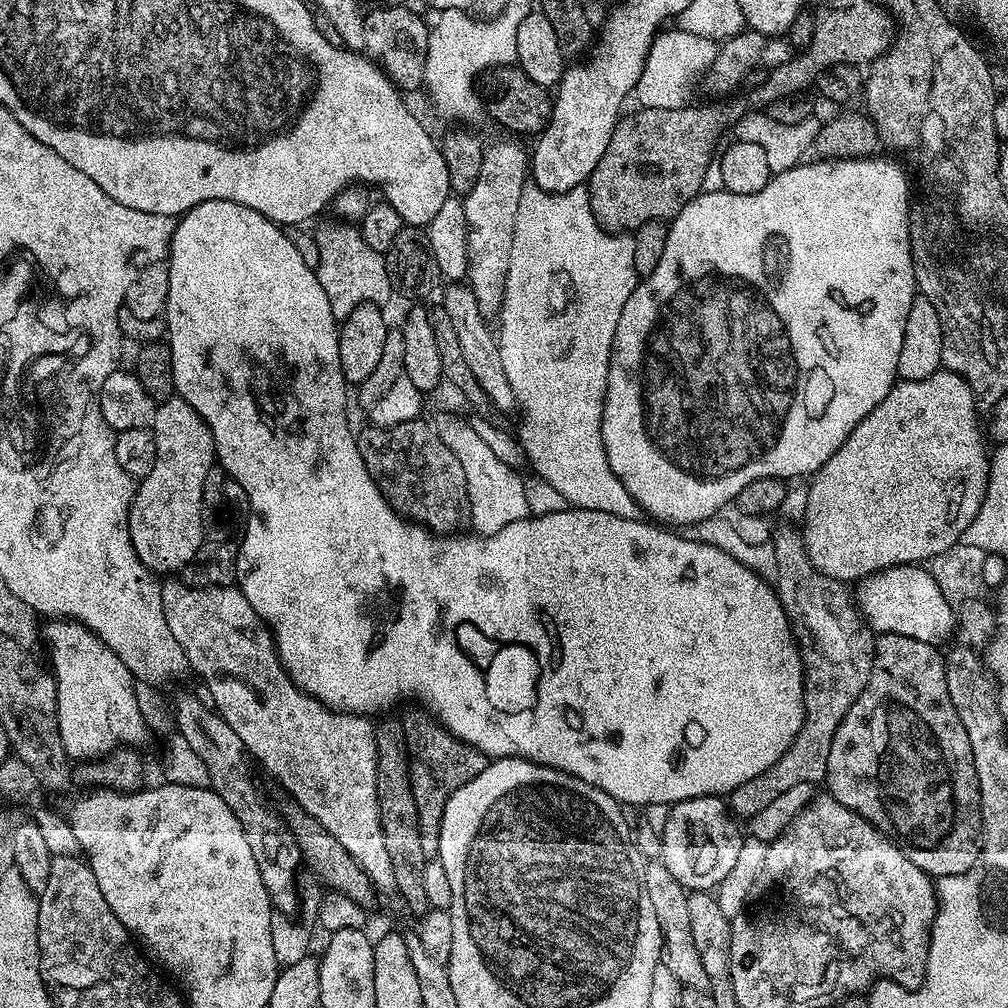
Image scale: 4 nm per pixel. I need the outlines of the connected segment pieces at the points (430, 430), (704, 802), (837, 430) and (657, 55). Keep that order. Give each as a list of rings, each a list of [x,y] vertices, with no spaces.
[[[417,418],[410,422],[402,422],[392,427],[378,427],[373,424],[355,435],[359,454],[374,483],[381,494],[386,497],[400,515],[411,521],[427,526],[432,530],[456,530],[463,521],[467,521],[468,495],[466,494],[466,478],[463,473],[462,462],[455,457],[453,450],[447,446],[435,427],[424,418]]]
[[[719,795],[695,796],[669,807],[666,826],[662,833],[660,855],[663,864],[670,870],[670,874],[674,874],[674,878],[686,890],[715,889],[724,881],[726,874],[730,874],[734,861],[738,859],[738,850],[740,849],[740,841],[742,839],[741,825],[739,828],[735,822],[737,823],[730,815],[727,803]]]
[[[820,158],[817,159],[817,164],[801,162],[795,168],[775,173],[772,179],[768,181],[768,184],[762,186],[762,190],[758,190],[754,194],[734,194],[727,190],[720,192],[701,191],[700,195],[695,196],[679,214],[672,217],[668,224],[666,250],[662,250],[662,258],[658,258],[658,266],[654,266],[652,273],[643,277],[637,283],[636,289],[633,290],[626,302],[626,306],[622,306],[622,318],[618,318],[618,326],[614,330],[612,357],[608,367],[608,385],[604,395],[604,409],[602,410],[602,422],[600,423],[602,426],[602,442],[606,450],[606,458],[610,462],[610,470],[614,470],[614,474],[620,479],[622,486],[626,486],[626,490],[630,490],[632,497],[635,498],[637,504],[647,515],[649,512],[650,515],[657,516],[657,518],[652,518],[668,526],[680,526],[676,524],[693,526],[699,523],[700,520],[709,519],[717,515],[721,511],[722,508],[720,507],[723,504],[731,505],[736,499],[738,490],[742,490],[742,486],[746,486],[754,478],[770,478],[771,476],[785,478],[790,475],[811,477],[812,473],[818,471],[828,461],[830,454],[838,451],[842,446],[842,442],[846,442],[846,438],[850,438],[854,426],[858,426],[858,422],[862,422],[862,418],[866,418],[866,414],[870,414],[870,410],[874,410],[874,406],[878,406],[878,402],[882,402],[882,398],[886,398],[886,394],[890,394],[892,387],[897,384],[898,354],[902,354],[902,338],[906,330],[906,318],[910,314],[910,306],[913,300],[918,295],[916,275],[912,265],[912,247],[908,241],[910,180],[903,167],[900,169],[898,165],[891,164],[888,160],[880,159],[826,160]]]
[[[677,26],[657,32],[652,40],[642,78],[638,78],[634,93],[635,103],[642,108],[682,108],[685,107],[684,91],[688,80],[705,73],[716,57],[717,41],[683,32]]]

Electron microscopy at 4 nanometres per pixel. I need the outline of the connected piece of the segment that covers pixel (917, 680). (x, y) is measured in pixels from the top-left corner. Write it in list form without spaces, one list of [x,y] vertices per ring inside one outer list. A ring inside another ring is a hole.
[[[885,632],[876,636],[876,657],[872,663],[872,673],[868,679],[866,701],[868,700],[868,728],[848,728],[841,726],[834,734],[834,742],[830,742],[830,758],[826,758],[826,774],[823,783],[828,784],[827,795],[833,796],[842,806],[854,810],[894,841],[900,849],[925,872],[927,876],[939,878],[950,874],[966,874],[966,870],[977,867],[982,860],[982,829],[980,827],[980,783],[974,766],[974,750],[970,742],[970,734],[966,734],[966,726],[962,726],[962,718],[958,718],[958,710],[954,702],[950,702],[950,690],[946,686],[946,670],[944,656],[935,644],[918,642],[918,638],[906,638],[902,634]]]

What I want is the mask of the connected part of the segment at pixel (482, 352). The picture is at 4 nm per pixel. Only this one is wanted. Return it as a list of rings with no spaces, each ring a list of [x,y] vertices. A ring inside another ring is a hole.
[[[464,282],[449,283],[443,289],[444,300],[442,307],[446,314],[450,314],[450,319],[454,322],[454,331],[458,334],[458,343],[462,346],[462,354],[466,358],[466,367],[474,373],[474,379],[478,386],[486,390],[486,398],[496,408],[497,413],[504,414],[517,407],[516,395],[510,386],[510,378],[506,378],[506,369],[502,366],[500,357],[500,346],[497,337],[490,329],[489,321],[478,314],[478,301],[474,298],[471,288]],[[448,287],[448,289],[446,289]]]

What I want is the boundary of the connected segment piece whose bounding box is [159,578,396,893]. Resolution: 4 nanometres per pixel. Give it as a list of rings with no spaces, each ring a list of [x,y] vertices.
[[[180,578],[165,580],[168,581],[165,584],[161,583],[159,590],[160,601],[164,607],[166,626],[170,626],[170,634],[174,634],[174,638],[178,638],[178,646],[182,646],[182,650],[186,654],[189,669],[193,673],[196,671],[204,679],[204,684],[208,687],[209,694],[212,695],[212,700],[210,699],[211,707],[229,724],[231,730],[238,734],[238,737],[244,743],[245,753],[252,760],[253,758],[256,759],[270,775],[276,776],[277,782],[292,795],[289,797],[301,808],[306,809],[311,816],[318,818],[318,822],[322,822],[322,826],[326,826],[326,830],[330,830],[330,834],[334,834],[334,838],[338,838],[338,842],[342,842],[342,846],[346,846],[346,850],[350,850],[352,857],[360,864],[360,869],[372,880],[372,887],[381,893],[388,891],[391,893],[395,889],[396,883],[394,882],[394,866],[390,866],[390,854],[382,842],[382,822],[380,821],[378,794],[376,793],[376,730],[373,721],[368,721],[371,719],[364,714],[337,712],[322,703],[321,700],[315,700],[313,696],[302,691],[297,684],[293,684],[292,677],[284,669],[284,664],[280,661],[280,656],[276,652],[276,642],[273,640],[267,624],[261,620],[254,610],[254,606],[250,606],[250,602],[246,602],[246,598],[240,592],[239,587],[192,588]]]

